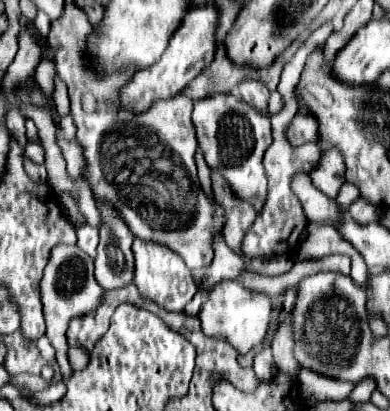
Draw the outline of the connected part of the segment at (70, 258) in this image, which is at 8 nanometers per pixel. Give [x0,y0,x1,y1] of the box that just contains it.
[40,245,104,377]

